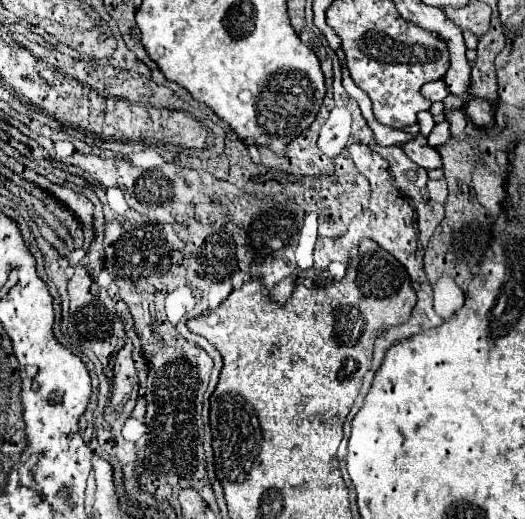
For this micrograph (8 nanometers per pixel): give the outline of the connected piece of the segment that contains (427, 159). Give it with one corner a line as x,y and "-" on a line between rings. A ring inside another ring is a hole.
418,133
412,141
406,141
402,145
402,149
414,163
418,163
424,169
438,169
438,167
442,167
440,153
434,147
428,145
428,141
426,141
426,137
422,137
422,133

